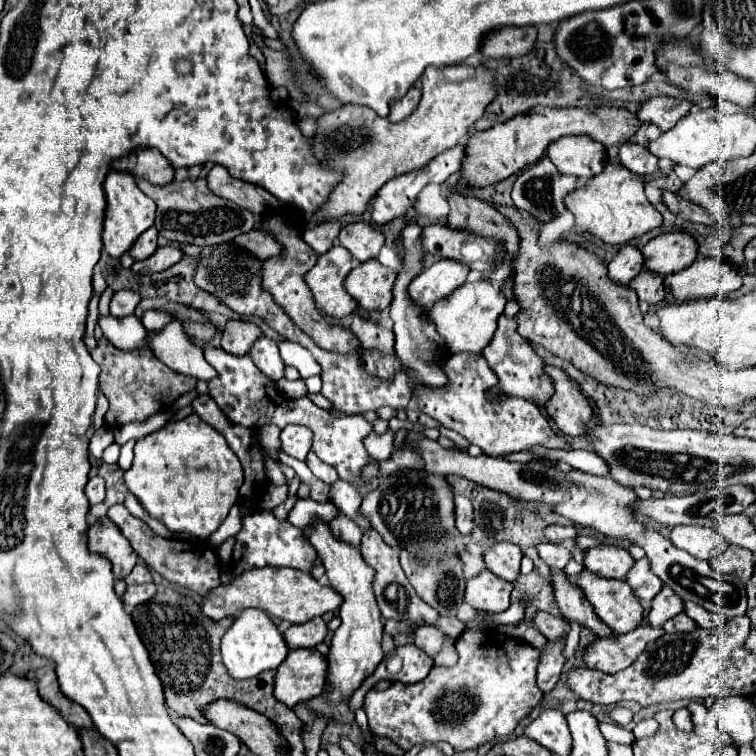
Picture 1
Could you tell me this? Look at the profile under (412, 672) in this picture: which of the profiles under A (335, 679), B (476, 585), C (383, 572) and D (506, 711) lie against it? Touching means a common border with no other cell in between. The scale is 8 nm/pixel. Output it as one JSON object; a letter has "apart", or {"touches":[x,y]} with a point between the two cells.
{"A":{"touches":[367,678]},"B":"apart","C":"apart","D":{"touches":[413,682]}}

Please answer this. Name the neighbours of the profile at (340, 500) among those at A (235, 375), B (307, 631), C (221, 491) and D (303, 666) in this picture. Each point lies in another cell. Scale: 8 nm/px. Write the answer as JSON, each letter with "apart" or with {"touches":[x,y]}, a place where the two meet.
{"A":{"touches":[351,484]},"B":"apart","C":"apart","D":"apart"}

